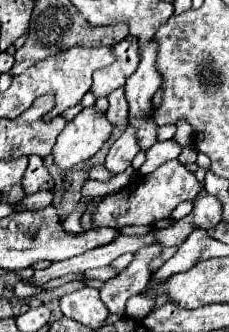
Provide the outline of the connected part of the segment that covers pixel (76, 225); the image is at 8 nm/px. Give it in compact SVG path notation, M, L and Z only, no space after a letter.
M80 200L80 202L78 202L78 206L76 206L76 208L72 210L72 214L66 218L66 222L64 222L64 230L72 232L72 234L82 234L82 232L84 232L82 224L80 224L80 218L82 218L82 214L84 214L88 202L90 202L90 200Z

